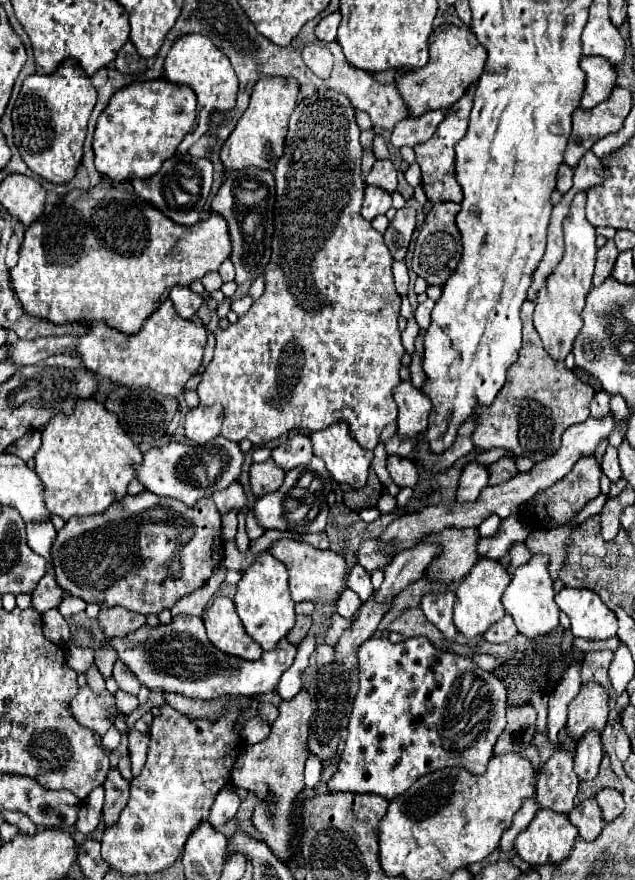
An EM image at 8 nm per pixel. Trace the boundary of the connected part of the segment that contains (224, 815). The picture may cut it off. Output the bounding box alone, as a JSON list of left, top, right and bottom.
[208,786,240,828]

